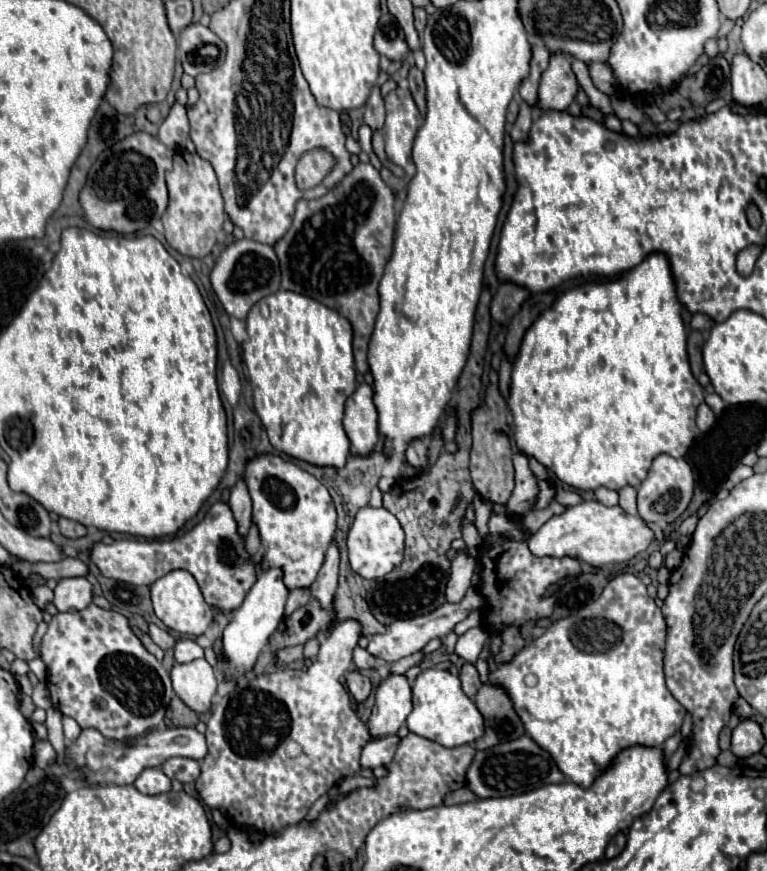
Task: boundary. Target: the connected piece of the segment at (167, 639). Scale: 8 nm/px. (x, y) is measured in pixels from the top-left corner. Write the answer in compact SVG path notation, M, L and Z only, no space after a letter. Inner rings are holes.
M149 623L149 635L151 635L151 639L153 639L163 651L167 651L167 649L171 649L171 647L175 645L175 639L173 639L165 629L159 629L159 627L153 625L153 623Z

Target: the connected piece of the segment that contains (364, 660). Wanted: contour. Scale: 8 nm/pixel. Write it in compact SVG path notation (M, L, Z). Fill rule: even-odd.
M359 645L353 649L353 663L359 669L377 669L383 665L383 661L379 657L373 657L371 653L367 653L365 649L361 649Z

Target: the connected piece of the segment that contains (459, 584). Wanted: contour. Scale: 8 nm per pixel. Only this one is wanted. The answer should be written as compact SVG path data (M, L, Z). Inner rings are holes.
M457 553L457 557L453 559L453 565L451 565L451 577L447 583L447 601L449 603L459 603L463 599L463 595L471 587L473 571L475 571L475 559L465 553Z

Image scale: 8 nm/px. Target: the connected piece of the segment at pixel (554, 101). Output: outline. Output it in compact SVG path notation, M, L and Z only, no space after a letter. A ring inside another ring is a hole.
M551 57L537 91L537 107L543 111L565 111L577 95L577 79L567 57Z

